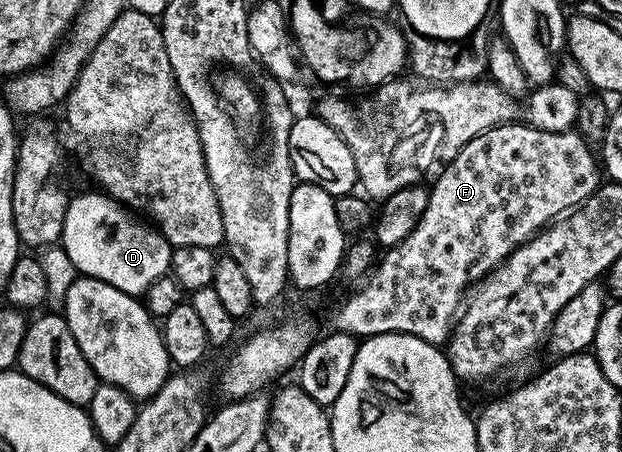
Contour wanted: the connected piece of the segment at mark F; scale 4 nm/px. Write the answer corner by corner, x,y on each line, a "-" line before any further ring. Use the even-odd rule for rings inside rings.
529,123
518,124
497,125
487,133
481,133
476,139
472,139
456,156
449,158
447,165
450,166
439,175
434,189
432,185
429,190
428,207
424,207
424,215
420,215
420,223
416,223
412,235
408,235
408,239
404,239
399,245
393,245
393,247
381,254
380,260
373,266
369,276
365,278
365,280
367,279
366,286
363,289
356,290
355,293
351,292
346,297
350,305
344,300
341,302
346,307
346,313
342,313
342,325
350,325
350,334
355,339
384,337
387,335
416,335
416,339
424,339
429,345
445,346
449,342
451,332
456,324
456,318
463,308
464,298
467,296
471,286
481,281
492,270
497,269
502,262
507,261
518,250
518,246
523,245
525,241
531,241
547,225
559,220
567,211
581,206
598,190
600,184
600,178
598,178
598,173
600,175
600,161
596,156
595,150
586,145
585,139
579,132
540,131
539,129
533,129

